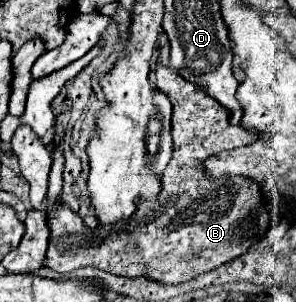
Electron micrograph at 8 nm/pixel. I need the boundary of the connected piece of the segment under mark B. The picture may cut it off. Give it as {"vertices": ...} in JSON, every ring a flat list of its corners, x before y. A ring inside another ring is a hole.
{"vertices":[[158,67,156,69,156,87,170,97,170,103,174,107,172,113,172,141,174,141,174,153,160,177,160,193,150,201,138,201,136,213,128,221,118,221,116,225,98,225,98,227,86,227,84,219,74,213,70,207,62,205,60,193,62,193,62,173,64,173,64,155,62,149,52,143,52,155,54,163,50,169,50,183,48,183,48,225,50,225,50,245,44,259,44,265,58,273,70,273,80,267,98,267,102,271,122,275,122,277,146,277,154,279,158,283,182,283,188,281,204,271,212,271,240,255,244,255,252,245,262,241,266,233,272,229,272,213,268,211,268,205,262,197,262,189,256,181,248,177,216,177,208,179,204,171,204,161,212,155,218,155,226,149,238,149,244,145,252,145,256,141,256,133,230,123,230,111,224,109,218,101,208,97,204,89,198,85,192,85,190,81,184,81,174,69,170,67]]}

